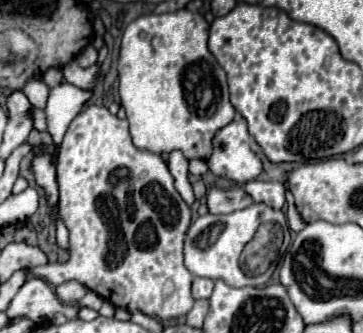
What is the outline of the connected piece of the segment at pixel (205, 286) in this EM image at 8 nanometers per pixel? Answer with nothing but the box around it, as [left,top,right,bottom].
[193,278,213,298]

